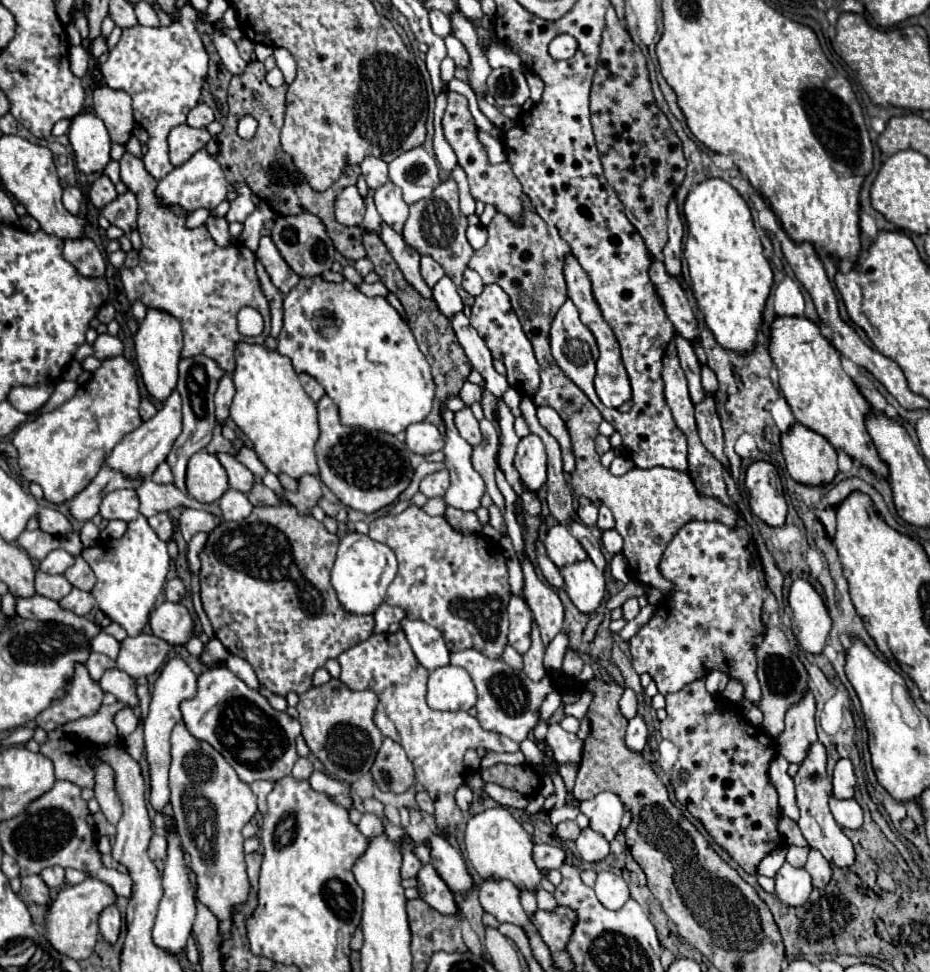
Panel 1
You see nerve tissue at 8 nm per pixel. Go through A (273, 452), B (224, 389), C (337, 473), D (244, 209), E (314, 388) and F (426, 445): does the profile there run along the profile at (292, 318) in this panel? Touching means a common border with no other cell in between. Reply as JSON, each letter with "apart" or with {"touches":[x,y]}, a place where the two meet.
{"A":{"touches":[289,358]},"B":"apart","C":{"touches":[356,426]},"D":"apart","E":{"touches":[314,379]},"F":{"touches":[415,423]}}

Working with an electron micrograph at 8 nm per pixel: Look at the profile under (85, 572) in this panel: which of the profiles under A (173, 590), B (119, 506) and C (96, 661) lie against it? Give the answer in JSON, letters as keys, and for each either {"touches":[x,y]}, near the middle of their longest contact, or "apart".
{"A":"apart","B":"apart","C":"apart"}

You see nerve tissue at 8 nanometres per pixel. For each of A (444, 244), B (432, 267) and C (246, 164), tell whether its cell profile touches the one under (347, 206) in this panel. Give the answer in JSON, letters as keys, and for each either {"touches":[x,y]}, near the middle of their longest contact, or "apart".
{"A":"apart","B":"apart","C":{"touches":[334,212]}}

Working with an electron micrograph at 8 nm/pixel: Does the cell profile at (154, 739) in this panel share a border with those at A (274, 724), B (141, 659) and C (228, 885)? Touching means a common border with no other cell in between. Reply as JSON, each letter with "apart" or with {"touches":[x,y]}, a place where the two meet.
{"A":{"touches":[187,699]},"B":{"touches":[164,662]},"C":{"touches":[170,762]}}

